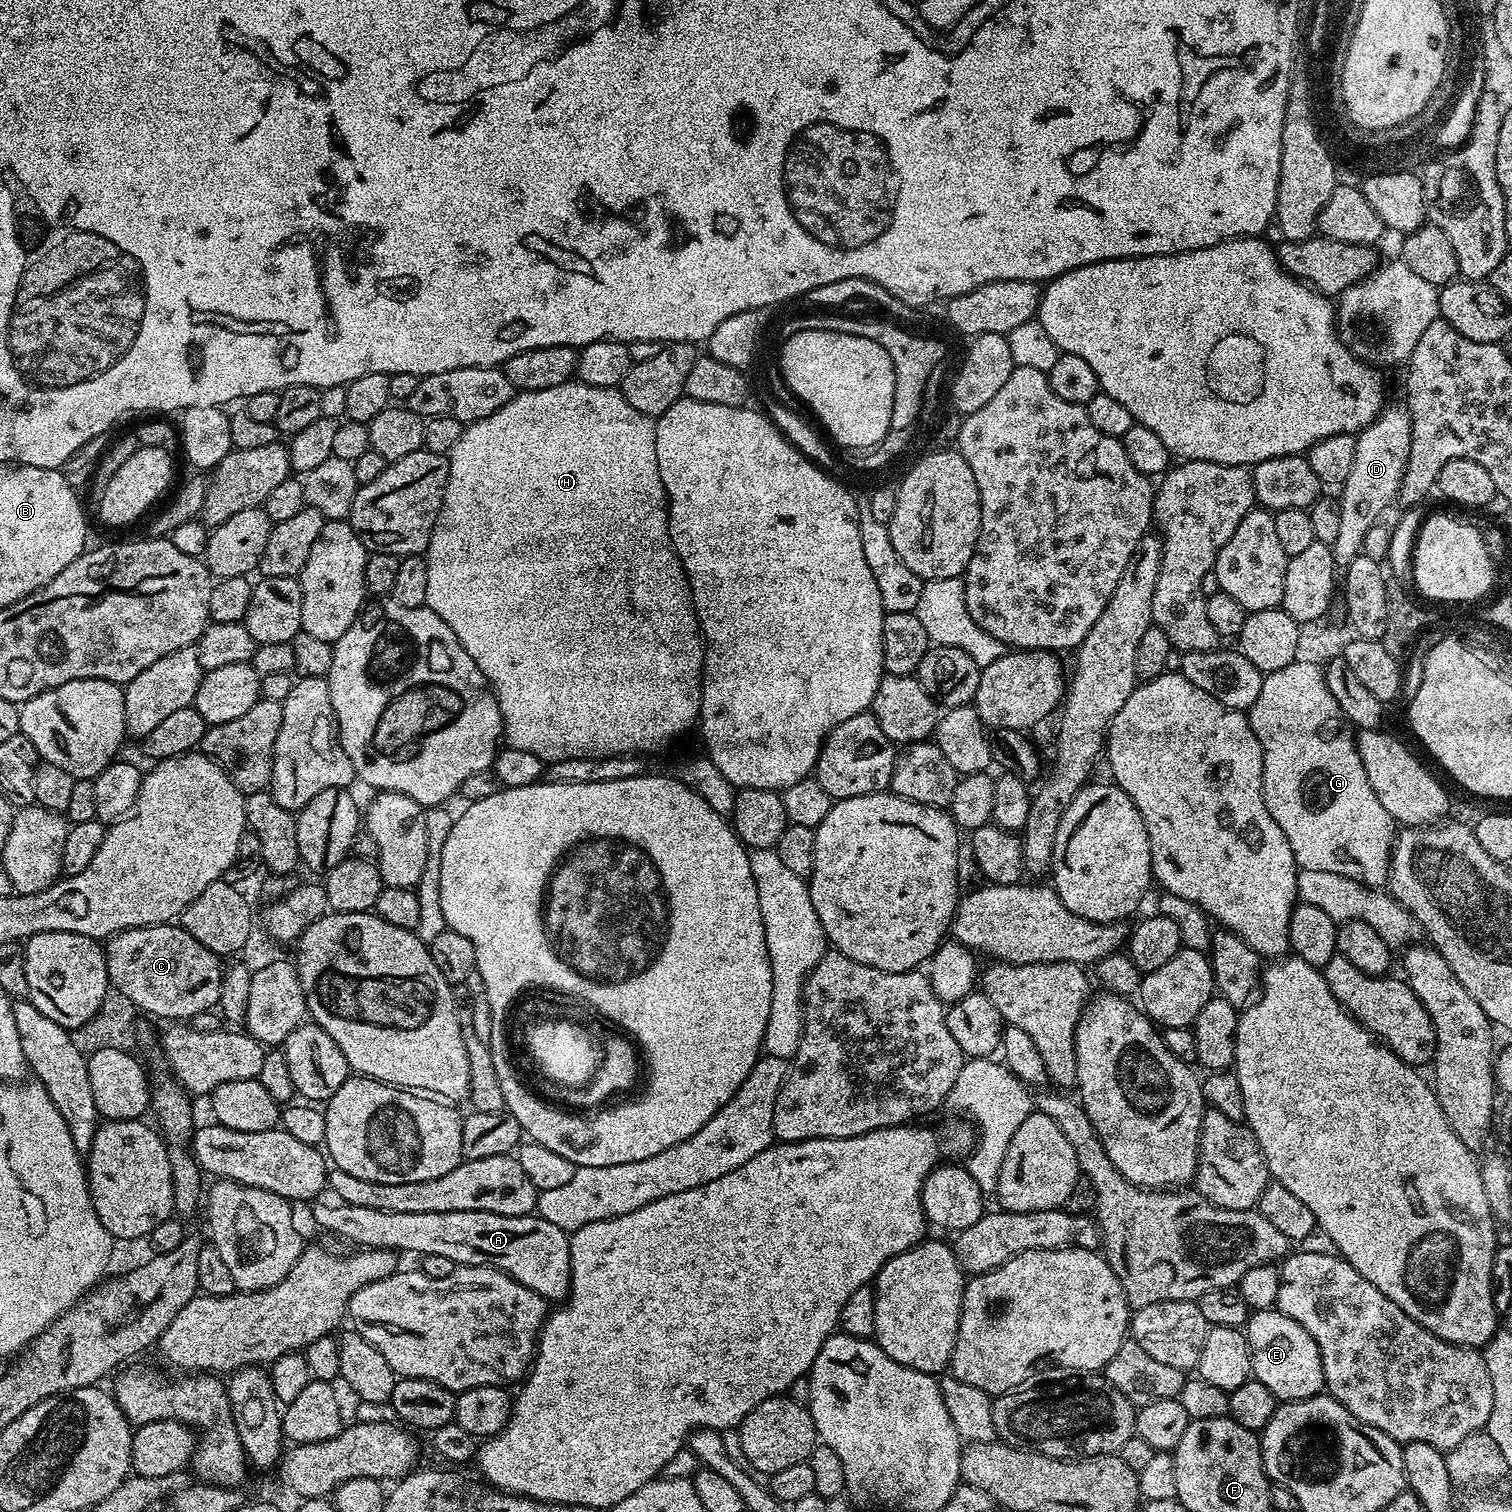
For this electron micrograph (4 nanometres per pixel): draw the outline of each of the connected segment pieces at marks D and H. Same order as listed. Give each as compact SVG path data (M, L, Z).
M1403 403L1392 404L1380 409L1376 419L1369 422L1356 436L1354 450L1354 466L1339 489L1340 525L1338 538L1330 545L1337 569L1350 566L1356 556L1361 555L1362 538L1366 538L1366 530L1381 519L1380 516L1391 506L1400 494L1400 483L1410 458L1410 438L1412 423L1407 407Z
M579 382L550 390L517 391L502 410L471 421L462 438L447 453L448 481L444 501L430 534L426 559L426 607L434 610L474 658L474 666L492 686L504 719L507 747L526 750L545 762L570 758L635 756L652 752L697 723L700 686L704 679L704 637L682 562L670 542L668 495L662 486L656 449L656 421L634 410L619 388L599 388Z

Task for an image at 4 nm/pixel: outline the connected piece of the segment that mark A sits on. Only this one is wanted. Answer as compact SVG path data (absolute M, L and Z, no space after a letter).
M317 1198L311 1201L312 1220L320 1228L341 1236L364 1250L383 1248L397 1253L416 1252L417 1257L439 1254L450 1258L458 1266L486 1266L505 1272L522 1282L546 1302L567 1301L572 1291L572 1263L570 1262L569 1233L554 1222L546 1222L539 1214L506 1217L504 1214L482 1210L461 1210L449 1213L388 1213L386 1210L367 1209Z

